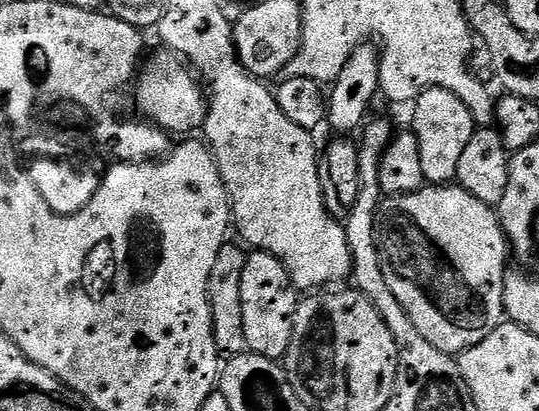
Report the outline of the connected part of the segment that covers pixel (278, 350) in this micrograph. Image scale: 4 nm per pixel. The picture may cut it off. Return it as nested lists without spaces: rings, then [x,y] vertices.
[[[253,250],[248,253],[243,272],[243,330],[247,330],[247,349],[268,360],[284,361],[289,354],[293,341],[293,331],[297,325],[297,309],[299,307],[298,289],[293,286],[293,279],[287,274],[283,262],[270,252]]]

